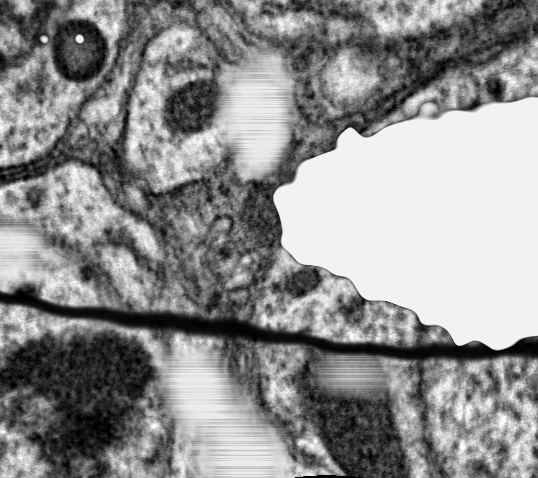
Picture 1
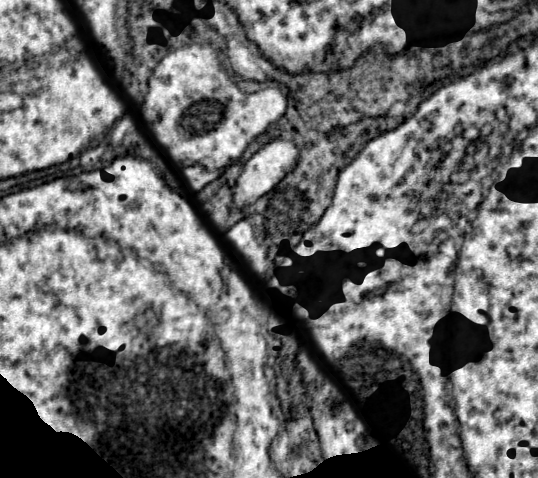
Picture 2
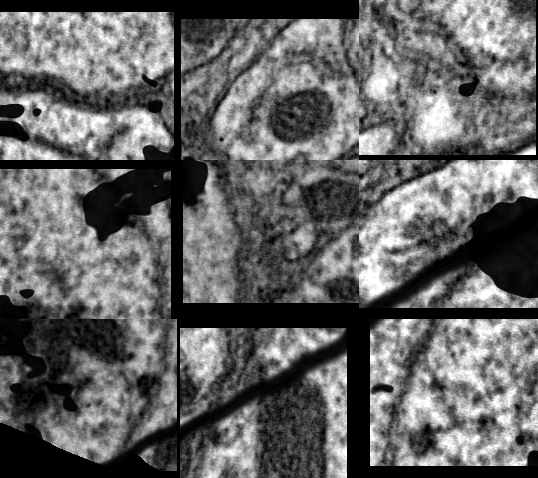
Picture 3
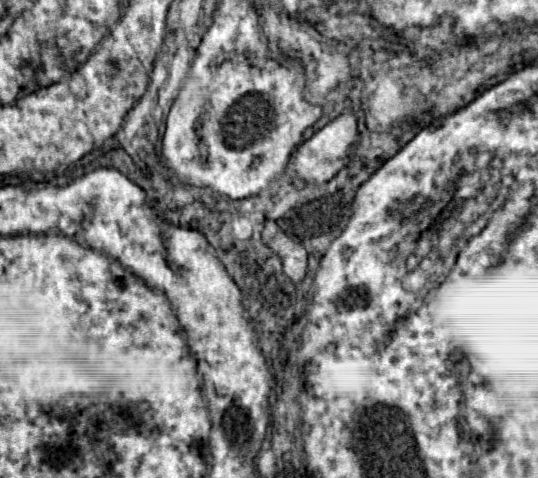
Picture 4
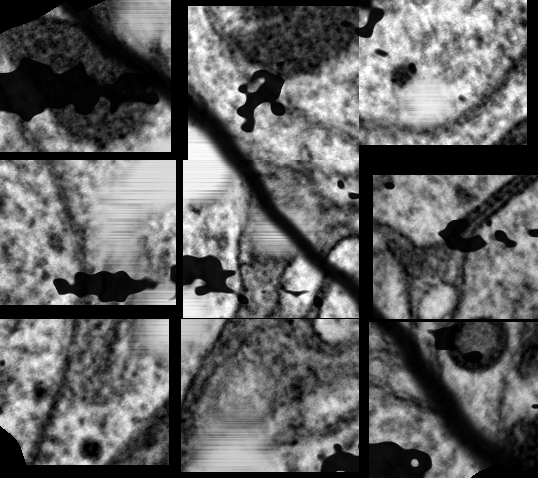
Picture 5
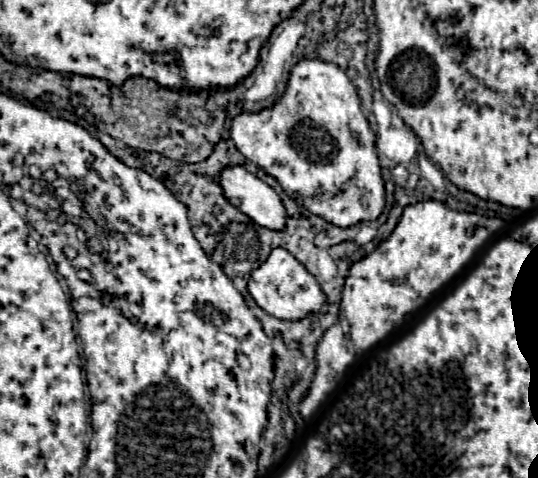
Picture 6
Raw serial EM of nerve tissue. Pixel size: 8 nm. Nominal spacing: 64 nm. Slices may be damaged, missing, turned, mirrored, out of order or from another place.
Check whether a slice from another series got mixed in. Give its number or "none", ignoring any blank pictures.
none

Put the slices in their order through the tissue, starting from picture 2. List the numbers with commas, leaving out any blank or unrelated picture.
2, 6, 5, 1, 3, 4

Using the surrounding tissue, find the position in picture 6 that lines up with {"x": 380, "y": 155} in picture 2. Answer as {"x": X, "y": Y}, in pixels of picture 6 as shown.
{"x": 143, "y": 193}

